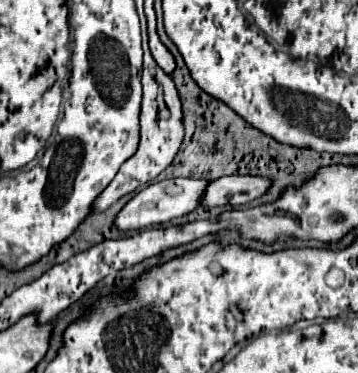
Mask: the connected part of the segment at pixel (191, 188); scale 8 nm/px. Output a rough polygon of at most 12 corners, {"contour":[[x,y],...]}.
{"contour":[[182,177],[148,185],[114,219],[144,229],[198,207],[206,181]]}

